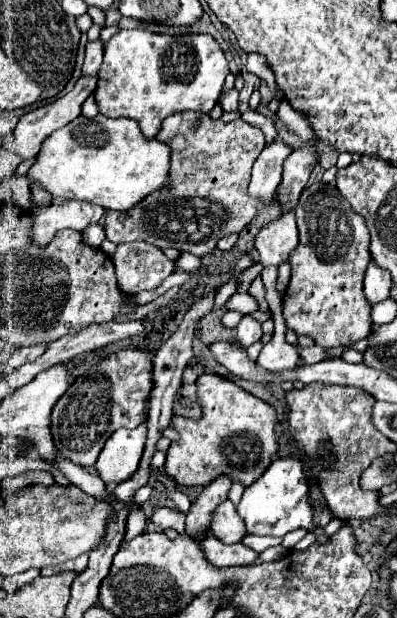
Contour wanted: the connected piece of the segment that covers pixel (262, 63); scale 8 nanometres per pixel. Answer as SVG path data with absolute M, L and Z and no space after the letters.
M249 54L249 58L247 58L247 70L249 70L251 74L259 76L261 80L265 80L267 86L275 92L275 98L281 98L281 94L279 94L277 88L275 88L275 74L273 74L273 70L269 68L265 56L261 56L261 54Z

